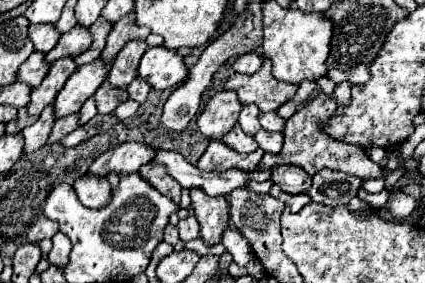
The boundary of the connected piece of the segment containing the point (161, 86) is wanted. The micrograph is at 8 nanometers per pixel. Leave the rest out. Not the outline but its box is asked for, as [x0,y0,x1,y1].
[138,46,188,90]

